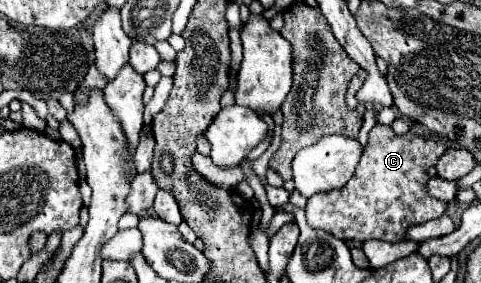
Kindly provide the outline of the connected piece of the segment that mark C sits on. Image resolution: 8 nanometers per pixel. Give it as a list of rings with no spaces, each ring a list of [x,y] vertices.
[[[376,124],[370,132],[364,156],[346,186],[314,194],[308,200],[308,224],[332,232],[340,240],[402,242],[408,226],[428,222],[446,212],[448,204],[432,198],[426,190],[430,178],[426,170],[440,160],[444,150],[446,146],[442,140],[418,136],[414,132],[398,136],[390,126]]]

